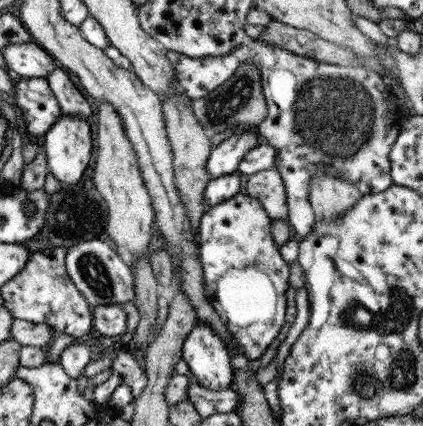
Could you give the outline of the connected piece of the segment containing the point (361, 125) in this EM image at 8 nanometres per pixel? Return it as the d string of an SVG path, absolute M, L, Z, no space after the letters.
M255 39L250 45L239 45L225 56L207 56L207 58L189 58L178 52L165 51L173 63L175 75L184 94L193 99L201 99L235 74L241 63L255 63L261 71L261 85L267 101L267 118L257 125L261 133L262 144L269 144L277 151L277 170L285 183L289 222L294 237L303 239L315 230L316 215L310 203L309 184L311 178L319 172L335 174L337 178L349 180L359 188L361 194L377 194L393 185L390 175L389 153L401 130L404 114L396 96L382 77L365 67L353 65L334 65L311 60L297 53L283 50L279 46L269 46L263 40Z

